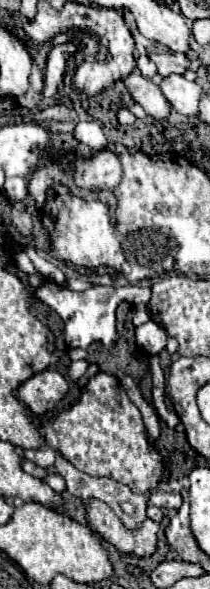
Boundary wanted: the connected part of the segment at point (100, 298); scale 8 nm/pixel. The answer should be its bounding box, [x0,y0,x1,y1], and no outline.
[37,281,149,349]

